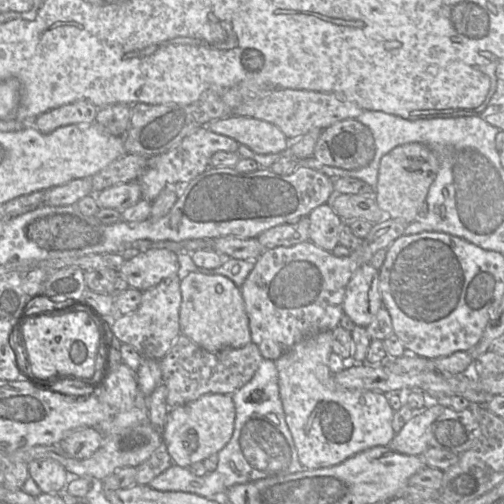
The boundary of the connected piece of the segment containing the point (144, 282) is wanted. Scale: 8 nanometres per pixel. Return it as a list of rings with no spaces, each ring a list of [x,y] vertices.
[[[151,248],[125,260],[119,268],[119,277],[131,288],[145,291],[169,276],[178,275],[178,254],[166,248]]]

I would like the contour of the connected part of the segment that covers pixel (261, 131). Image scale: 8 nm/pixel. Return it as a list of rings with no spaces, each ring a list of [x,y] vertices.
[[[229,116],[211,121],[206,127],[233,138],[258,154],[281,153],[291,142],[274,124],[253,117]]]

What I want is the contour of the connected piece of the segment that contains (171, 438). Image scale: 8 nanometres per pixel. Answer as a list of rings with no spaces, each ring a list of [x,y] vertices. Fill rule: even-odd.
[[[204,394],[194,401],[169,409],[162,430],[163,447],[173,464],[189,467],[217,454],[230,441],[234,421],[235,406],[231,395]]]

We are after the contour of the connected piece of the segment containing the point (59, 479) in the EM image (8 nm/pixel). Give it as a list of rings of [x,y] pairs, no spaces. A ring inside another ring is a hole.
[[[44,458],[28,463],[29,476],[42,493],[57,494],[65,489],[67,470],[56,460]]]

